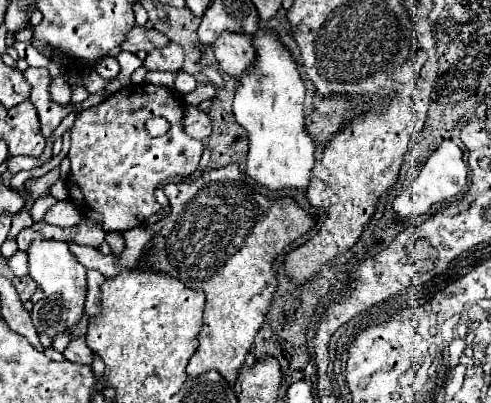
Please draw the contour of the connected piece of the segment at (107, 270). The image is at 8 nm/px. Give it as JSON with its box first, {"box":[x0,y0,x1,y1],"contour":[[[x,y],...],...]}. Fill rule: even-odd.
{"box":[68,163,316,383],"contour":[[[234,163],[232,167],[208,169],[192,183],[178,183],[178,185],[164,187],[166,197],[172,201],[172,213],[164,221],[160,221],[148,229],[136,227],[136,229],[124,231],[126,249],[122,253],[122,259],[114,259],[114,255],[102,255],[98,249],[84,247],[74,241],[68,243],[72,255],[78,259],[78,263],[82,263],[86,269],[100,271],[106,277],[114,277],[122,267],[132,267],[132,263],[136,265],[138,259],[142,259],[142,251],[152,243],[154,245],[152,255],[150,255],[152,267],[180,279],[182,283],[186,283],[192,289],[202,289],[206,293],[204,327],[198,333],[197,351],[192,355],[192,359],[186,367],[188,375],[200,375],[210,369],[216,369],[222,373],[222,377],[226,381],[230,381],[230,383],[236,381],[238,371],[244,363],[244,357],[246,357],[260,325],[264,323],[270,301],[278,287],[278,279],[274,273],[276,257],[292,241],[296,241],[298,237],[308,233],[316,223],[316,217],[310,215],[308,211],[304,211],[292,197],[268,199],[258,189],[260,187],[256,181],[244,177],[238,163]]]}

